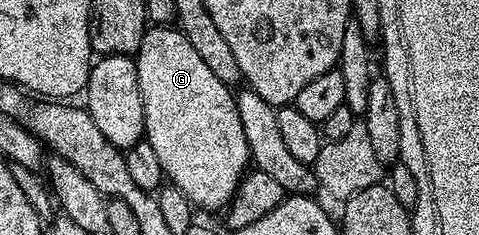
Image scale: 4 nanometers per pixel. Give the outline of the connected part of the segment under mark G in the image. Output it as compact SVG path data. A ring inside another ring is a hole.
M152 26L147 29L140 43L140 48L134 54L136 61L136 69L138 70L138 86L142 90L142 106L144 107L144 135L150 142L150 146L154 146L154 151L158 153L158 162L162 162L162 170L165 177L176 187L182 190L182 194L186 194L186 198L197 209L200 208L220 208L227 209L232 196L238 190L240 181L244 179L250 168L250 157L248 155L248 146L246 144L246 130L242 130L242 118L238 118L238 106L236 105L236 97L233 89L227 84L218 82L218 78L210 71L202 58L196 51L194 46L190 46L190 42L186 42L186 38L182 35L179 28L175 26Z

